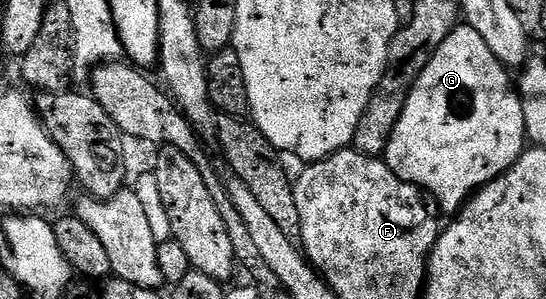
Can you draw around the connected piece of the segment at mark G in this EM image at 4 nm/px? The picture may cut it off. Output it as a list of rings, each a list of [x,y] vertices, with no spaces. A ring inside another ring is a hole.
[[[457,25],[446,41],[438,45],[426,69],[422,69],[406,101],[406,109],[402,109],[402,117],[394,125],[394,133],[382,156],[384,162],[403,183],[415,183],[429,196],[432,194],[448,217],[455,216],[473,193],[510,169],[526,150],[520,92],[514,86],[513,76],[511,79],[508,75],[511,75],[509,68],[490,53],[490,45],[482,41],[478,29]]]

